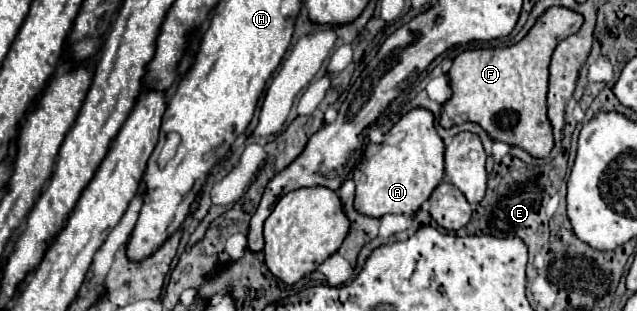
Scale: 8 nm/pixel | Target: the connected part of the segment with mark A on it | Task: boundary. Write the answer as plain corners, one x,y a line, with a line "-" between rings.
424,108
410,110
408,114
404,114
398,120
394,130
400,130
404,134
404,138
396,146
392,146
392,144
382,146
380,152
376,152
370,158
364,158
354,170
354,178
352,178
356,184
354,208
360,214
366,214
372,218
382,218
384,214
412,214
412,212
416,212
430,198
430,194
438,186
438,182
444,178
444,142
436,134
434,116
430,110
424,110

